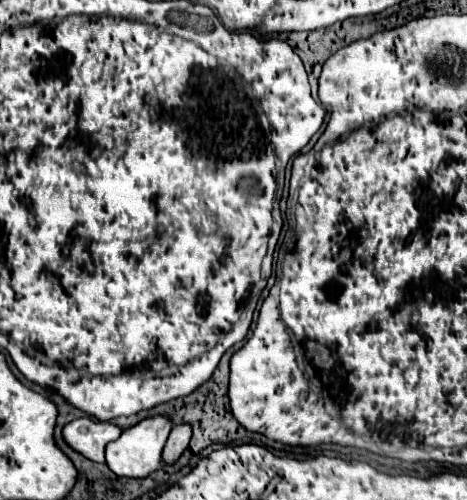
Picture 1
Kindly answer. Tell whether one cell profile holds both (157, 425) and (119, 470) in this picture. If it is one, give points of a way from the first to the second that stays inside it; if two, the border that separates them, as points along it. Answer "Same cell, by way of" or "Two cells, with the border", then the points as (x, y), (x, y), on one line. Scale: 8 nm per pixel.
Same cell, by way of (139, 451)

